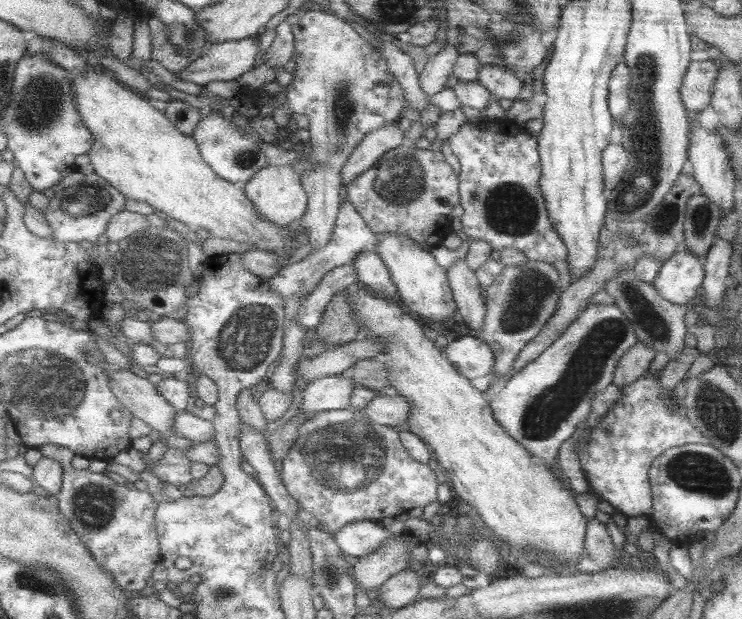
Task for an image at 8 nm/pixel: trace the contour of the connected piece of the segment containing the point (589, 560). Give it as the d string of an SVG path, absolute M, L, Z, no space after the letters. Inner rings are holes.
M587 520L585 542L583 542L585 558L575 566L579 574L595 574L601 570L609 570L617 566L613 540L607 532L607 526L597 520Z

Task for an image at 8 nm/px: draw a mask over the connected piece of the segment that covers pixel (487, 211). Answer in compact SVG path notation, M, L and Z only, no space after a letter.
M509 120L501 122L467 122L451 140L449 148L453 156L461 162L461 206L465 214L461 216L463 232L467 234L467 242L457 250L457 258L465 260L471 242L489 242L495 250L521 250L527 260L533 262L547 262L557 270L559 278L559 292L565 292L571 284L571 270L567 264L567 246L555 226L551 226L551 218L545 208L545 198L539 186L541 178L541 164L539 164L539 146L535 146L535 138L525 134L517 124Z

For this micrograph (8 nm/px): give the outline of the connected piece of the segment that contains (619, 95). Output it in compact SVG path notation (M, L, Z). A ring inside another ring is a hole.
M617 62L617 66L613 66L609 82L607 82L607 102L609 102L609 114L613 118L613 126L621 124L623 112L627 112L629 104L629 68L625 62Z

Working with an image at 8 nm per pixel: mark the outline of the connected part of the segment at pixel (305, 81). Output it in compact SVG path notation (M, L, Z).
M303 12L301 20L293 26L293 32L295 32L295 46L297 46L297 54L293 62L297 62L297 70L285 94L287 94L287 104L291 112L305 114L311 122L309 124L311 148L313 148L311 152L313 152L313 164L317 164L315 170L305 172L303 176L303 186L309 194L309 208L307 208L307 214L299 220L301 222L299 232L309 236L309 244L313 246L313 252L317 252L327 248L335 234L335 226L337 226L343 198L345 198L343 168L347 166L351 154L355 154L355 150L367 138L367 134L397 122L407 106L407 98L405 98L403 84L391 72L387 58L375 52L375 48L361 34L357 34L357 30L345 20L339 20L337 16L327 12Z

